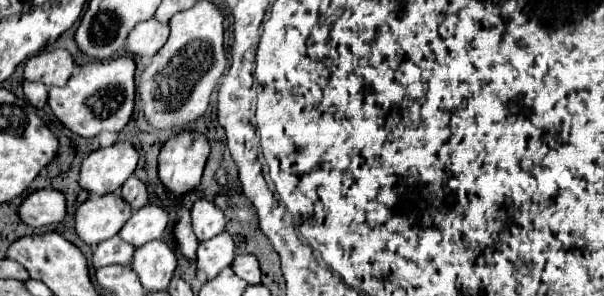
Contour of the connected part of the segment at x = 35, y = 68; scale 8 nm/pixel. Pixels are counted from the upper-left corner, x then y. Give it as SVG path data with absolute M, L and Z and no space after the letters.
M49 50L31 56L25 64L25 80L43 82L47 88L65 86L73 74L75 64L67 50Z

